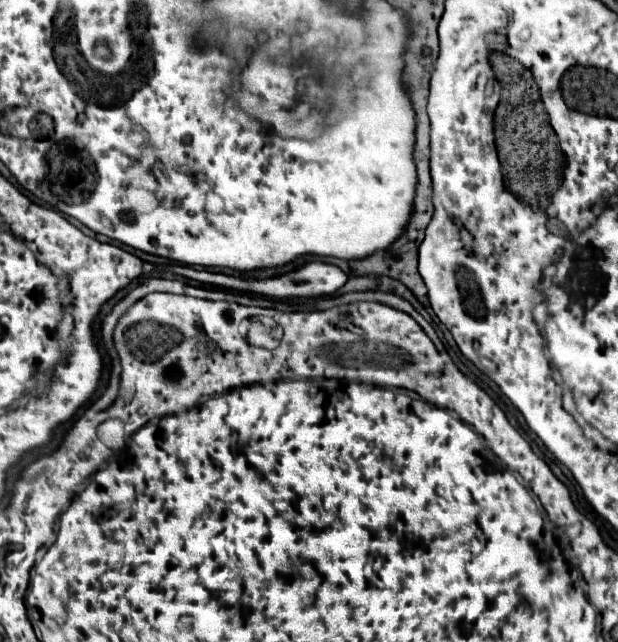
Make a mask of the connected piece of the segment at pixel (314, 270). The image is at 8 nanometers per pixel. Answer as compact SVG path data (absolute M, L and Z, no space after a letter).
M306 262L304 266L286 272L282 276L274 276L270 280L246 280L240 276L226 276L220 272L208 272L208 270L196 270L196 268L179 263L169 263L165 266L167 269L173 270L173 273L186 279L202 282L207 286L220 286L220 288L236 288L236 290L248 290L248 292L258 292L258 294L270 294L270 296L322 296L322 294L334 294L346 280L348 276L334 264L326 264L326 262Z

